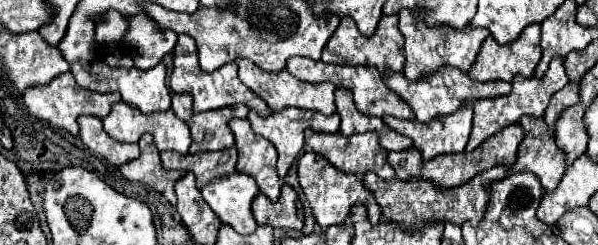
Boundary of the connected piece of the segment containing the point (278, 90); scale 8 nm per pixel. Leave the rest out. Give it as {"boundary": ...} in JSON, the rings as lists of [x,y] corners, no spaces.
{"boundary":[[[237,59],[237,65],[239,65],[239,79],[255,95],[259,95],[273,111],[283,111],[285,107],[299,107],[299,109],[319,111],[323,115],[337,113],[337,107],[335,107],[335,91],[337,91],[337,87],[333,87],[333,83],[319,83],[319,85],[301,83],[293,75],[289,75],[289,71],[279,71],[277,75],[273,75],[269,71],[261,71],[255,63],[249,63],[247,59]]]}

